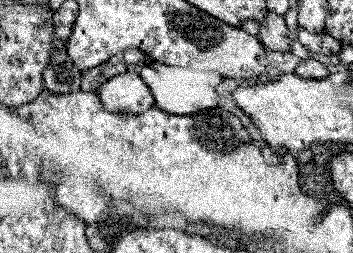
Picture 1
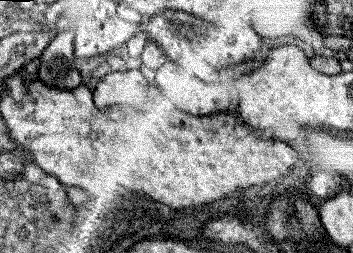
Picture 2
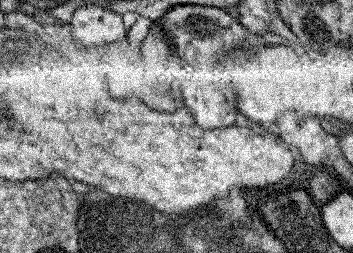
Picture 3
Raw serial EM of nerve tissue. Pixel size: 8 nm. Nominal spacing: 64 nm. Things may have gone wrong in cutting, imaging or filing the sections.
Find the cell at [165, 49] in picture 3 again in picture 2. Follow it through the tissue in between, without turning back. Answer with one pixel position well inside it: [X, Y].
[152, 57]

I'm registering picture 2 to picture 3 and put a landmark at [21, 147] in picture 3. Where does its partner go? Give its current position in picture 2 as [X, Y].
[13, 153]

